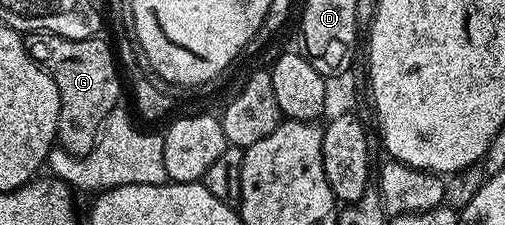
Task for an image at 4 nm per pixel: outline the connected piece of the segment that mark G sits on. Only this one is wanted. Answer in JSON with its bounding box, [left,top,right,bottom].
[24,33,122,157]

